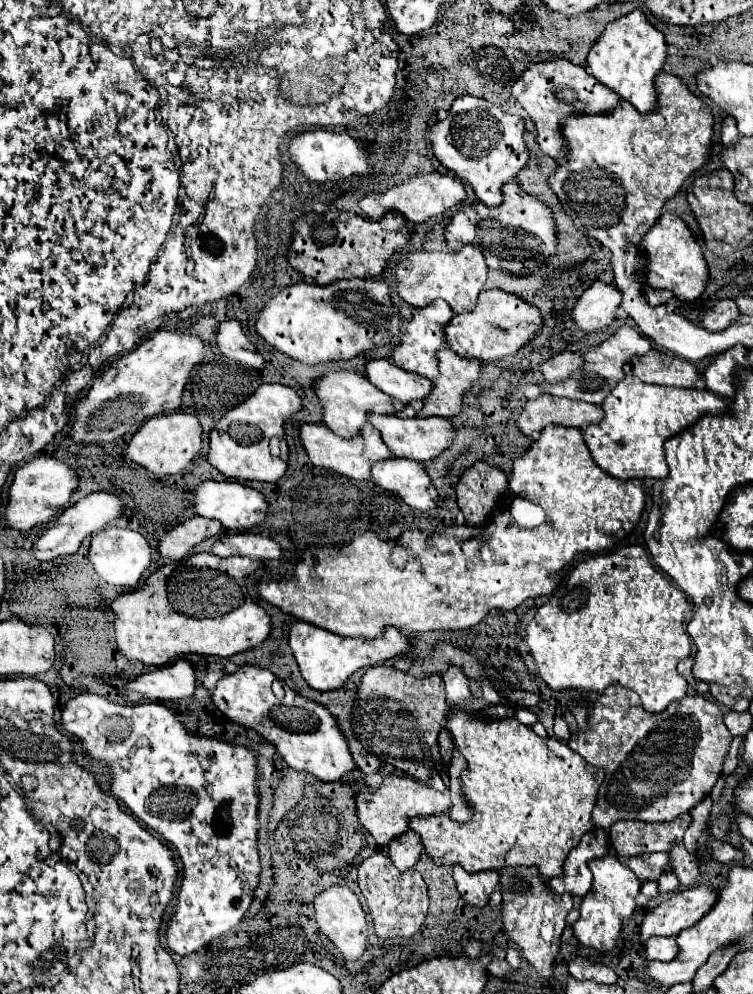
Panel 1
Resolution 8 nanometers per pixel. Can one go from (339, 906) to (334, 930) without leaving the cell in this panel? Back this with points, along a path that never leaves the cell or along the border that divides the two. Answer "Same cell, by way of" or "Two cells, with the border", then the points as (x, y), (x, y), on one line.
Same cell, by way of (340, 918)

